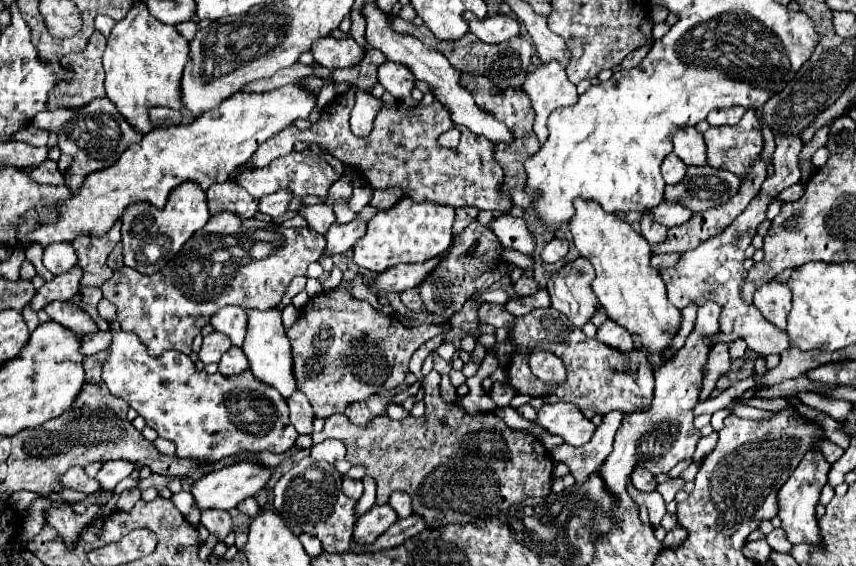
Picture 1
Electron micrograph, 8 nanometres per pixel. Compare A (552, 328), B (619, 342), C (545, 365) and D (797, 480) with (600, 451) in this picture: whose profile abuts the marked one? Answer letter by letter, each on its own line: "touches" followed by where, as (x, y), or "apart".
A: touches (614, 410)
B: apart
C: apart
D: apart

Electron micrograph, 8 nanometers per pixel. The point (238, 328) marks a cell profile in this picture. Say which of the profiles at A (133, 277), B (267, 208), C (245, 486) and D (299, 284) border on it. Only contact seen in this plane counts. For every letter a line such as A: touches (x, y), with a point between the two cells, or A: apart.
A: touches (227, 305)
B: apart
C: apart
D: apart

